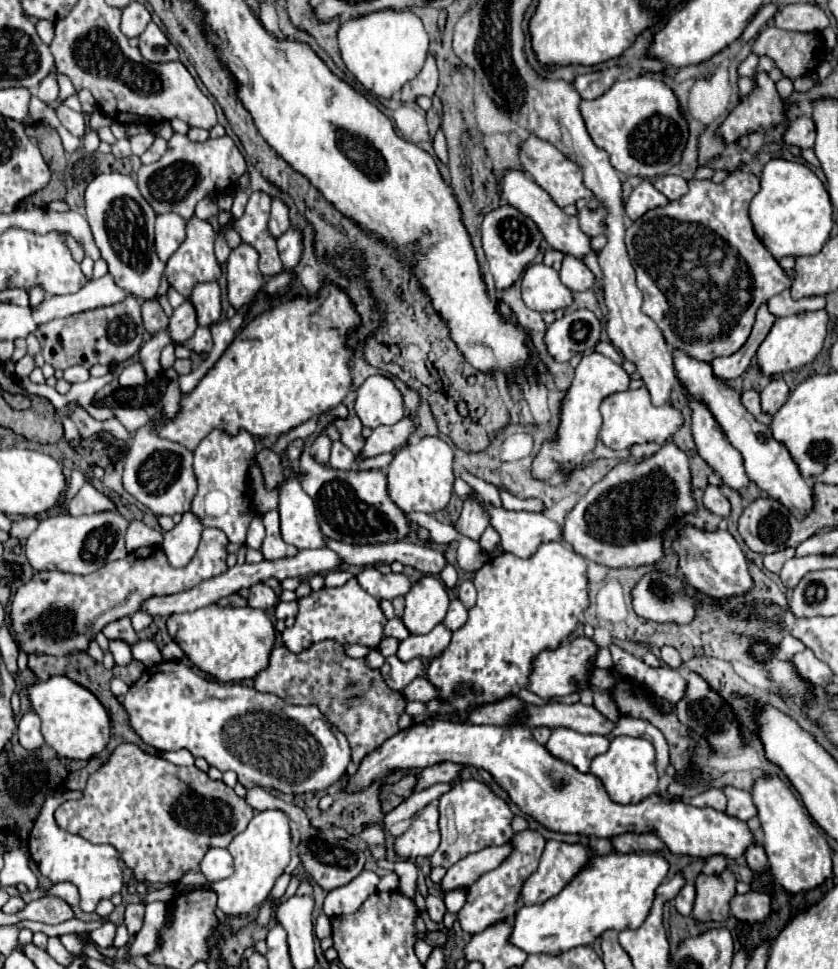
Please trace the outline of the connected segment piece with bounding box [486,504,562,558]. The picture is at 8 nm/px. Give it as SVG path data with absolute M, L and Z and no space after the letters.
M486 504L490 524L500 534L504 552L512 552L520 558L530 558L542 542L562 542L562 526L538 512L510 512Z

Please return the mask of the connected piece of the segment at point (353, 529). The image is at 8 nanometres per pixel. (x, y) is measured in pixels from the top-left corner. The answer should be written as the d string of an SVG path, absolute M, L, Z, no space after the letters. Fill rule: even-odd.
M308 448L300 454L302 488L314 500L318 512L318 524L328 540L350 542L352 546L382 544L388 540L402 540L410 532L410 524L404 512L390 500L386 490L386 476L380 470L334 470L314 462Z

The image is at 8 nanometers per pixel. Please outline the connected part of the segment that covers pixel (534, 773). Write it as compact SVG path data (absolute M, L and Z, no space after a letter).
M430 720L430 724L412 724L410 728L398 732L396 736L388 738L378 750L368 754L358 772L350 776L348 780L348 790L362 790L368 784L372 784L376 778L384 778L388 772L396 768L428 768L440 762L454 762L454 764L464 764L464 766L474 766L474 768L484 768L488 770L494 780L510 794L512 802L524 812L530 814L534 820L538 820L544 828L562 832L562 834L584 834L584 836L600 836L600 838L614 838L624 832L654 832L658 834L664 844L670 848L674 854L688 854L696 858L710 858L714 854L722 854L726 858L740 858L746 854L750 848L750 842L756 842L754 834L746 826L746 822L728 816L724 812L718 812L714 808L696 808L690 804L684 804L682 800L664 800L662 796L648 796L638 804L616 804L610 800L606 794L602 782L594 774L580 774L572 764L566 764L558 758L554 758L544 746L540 746L532 732L522 726L522 724L506 724L506 726L474 726L474 724L462 724L462 722L450 722L450 720Z

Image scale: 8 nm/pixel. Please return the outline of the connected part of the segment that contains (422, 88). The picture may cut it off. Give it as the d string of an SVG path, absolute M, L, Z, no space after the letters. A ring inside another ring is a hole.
M428 54L420 74L406 82L406 86L402 86L402 92L400 92L400 98L404 102L412 102L416 96L434 96L436 92L436 86L438 86L438 68L436 68L436 62L434 62L434 56Z

